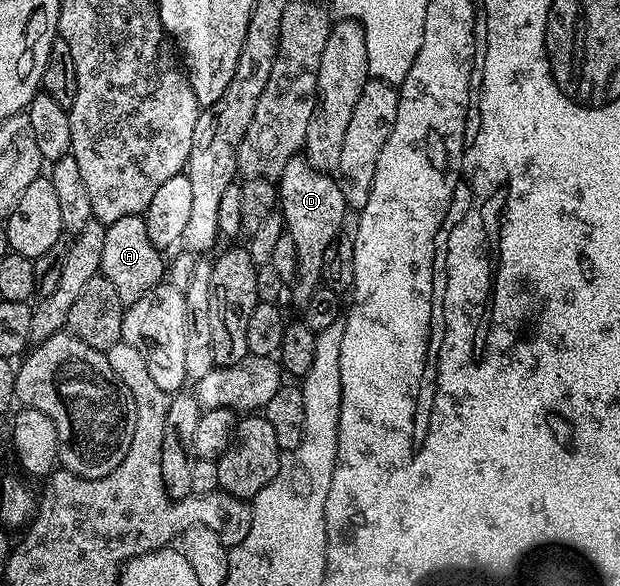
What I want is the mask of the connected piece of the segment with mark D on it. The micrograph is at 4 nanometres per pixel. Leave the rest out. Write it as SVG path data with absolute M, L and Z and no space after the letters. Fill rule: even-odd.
M305 157L288 161L276 180L276 186L285 234L290 235L296 244L298 276L292 284L294 299L298 305L304 305L322 283L324 253L343 230L342 222L348 216L348 208L337 178L325 171L317 171Z

